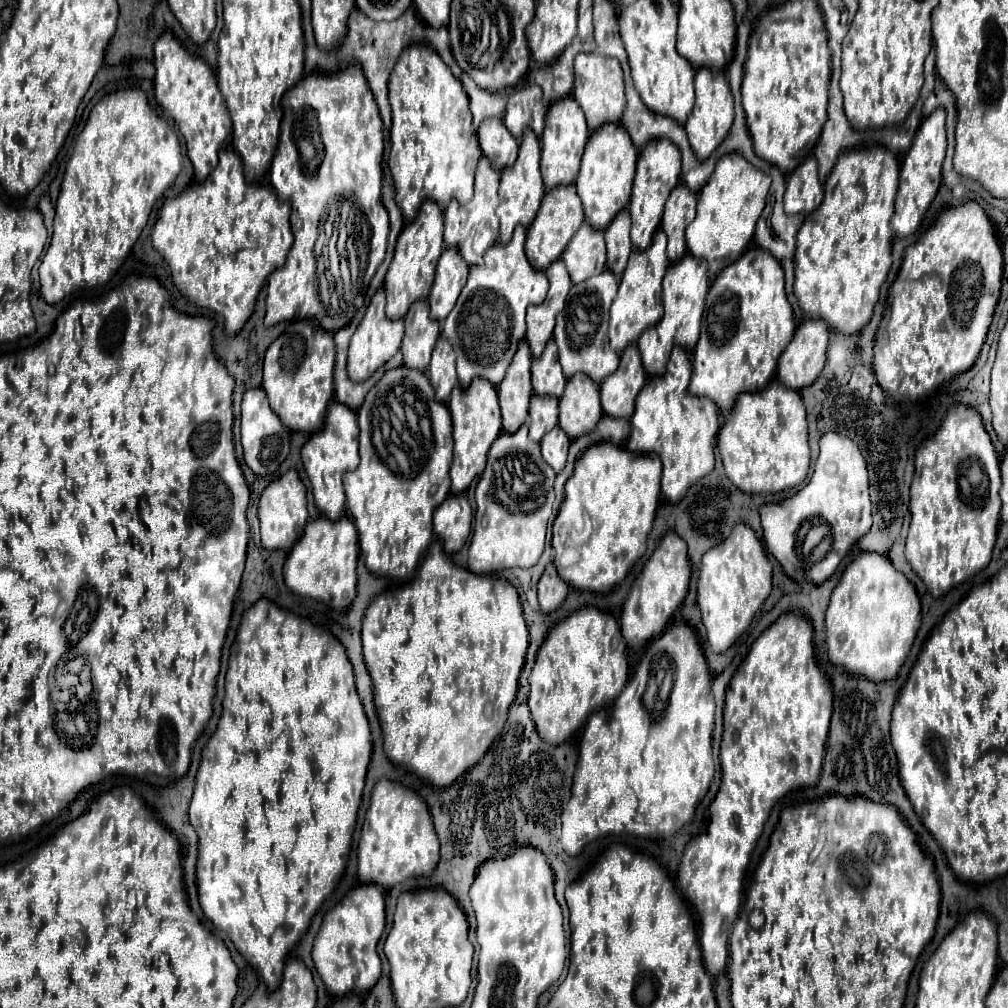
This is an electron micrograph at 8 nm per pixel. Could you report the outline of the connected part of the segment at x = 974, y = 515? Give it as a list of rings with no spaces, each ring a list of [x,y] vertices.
[[[953,405],[943,417],[941,427],[933,437],[929,437],[917,451],[917,471],[915,481],[911,483],[911,527],[907,535],[905,555],[911,563],[913,571],[925,581],[927,589],[933,597],[943,597],[955,585],[967,581],[981,569],[985,569],[993,557],[997,525],[999,525],[999,487],[1001,487],[1001,471],[999,457],[989,439],[989,433],[979,419],[979,413],[971,407]]]

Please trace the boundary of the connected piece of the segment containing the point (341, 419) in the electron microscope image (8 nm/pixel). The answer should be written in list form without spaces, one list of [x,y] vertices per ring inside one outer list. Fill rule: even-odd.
[[[331,403],[325,419],[323,431],[315,433],[301,449],[301,461],[313,487],[315,505],[325,517],[341,519],[345,513],[345,493],[343,493],[343,473],[353,471],[359,465],[359,443],[357,443],[357,413],[343,407],[343,403]]]

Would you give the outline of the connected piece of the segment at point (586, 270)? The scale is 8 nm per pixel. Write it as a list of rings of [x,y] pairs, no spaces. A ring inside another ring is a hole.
[[[583,223],[571,239],[571,247],[563,251],[563,261],[573,283],[581,283],[593,275],[605,271],[605,239],[603,231],[595,231],[589,223]]]

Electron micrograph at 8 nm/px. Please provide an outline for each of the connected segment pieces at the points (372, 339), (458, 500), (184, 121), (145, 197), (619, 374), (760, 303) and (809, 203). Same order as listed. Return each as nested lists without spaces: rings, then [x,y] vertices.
[[[379,289],[373,299],[371,305],[361,321],[361,325],[357,327],[353,339],[351,339],[351,347],[349,347],[349,357],[347,357],[347,371],[351,375],[351,379],[355,381],[367,381],[379,367],[383,367],[399,349],[401,349],[401,341],[403,341],[405,329],[403,329],[403,321],[391,321],[385,315],[385,291]]]
[[[449,495],[433,515],[435,537],[443,541],[447,555],[457,553],[471,533],[473,511],[465,495]]]
[[[165,31],[157,39],[153,63],[157,69],[155,97],[165,113],[177,123],[185,139],[189,159],[195,167],[195,181],[203,183],[207,175],[215,169],[217,153],[223,147],[225,139],[231,135],[231,117],[227,115],[227,107],[223,103],[223,97],[219,95],[215,73],[203,59],[189,55],[169,31]]]
[[[141,89],[117,91],[103,97],[91,111],[81,135],[77,137],[75,151],[67,163],[61,195],[57,199],[55,231],[51,245],[39,267],[41,295],[47,305],[55,305],[65,295],[77,289],[91,289],[107,283],[139,239],[149,221],[155,201],[167,187],[175,183],[181,173],[181,147],[173,129],[151,109]]]
[[[627,347],[621,355],[621,365],[611,379],[601,383],[601,403],[605,415],[617,419],[631,419],[635,411],[635,397],[643,389],[647,377],[643,363],[639,363],[637,347]]]
[[[759,247],[745,251],[717,275],[707,295],[703,331],[693,357],[691,395],[707,397],[721,411],[731,411],[737,395],[771,383],[777,359],[793,333],[793,309],[785,295],[781,263],[767,251],[759,251]]]
[[[807,157],[787,179],[785,191],[785,211],[795,213],[813,213],[823,201],[823,185],[817,177],[815,157]]]

